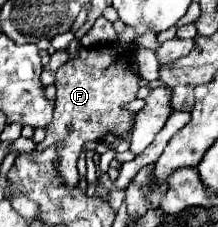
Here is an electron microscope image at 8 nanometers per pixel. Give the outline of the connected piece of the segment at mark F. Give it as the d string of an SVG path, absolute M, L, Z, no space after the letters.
M126 25L124 31L116 35L114 43L98 45L98 47L80 47L80 43L74 39L66 49L70 51L70 55L76 57L64 63L56 73L58 97L54 105L54 117L46 127L44 141L36 143L36 151L44 151L50 145L56 147L58 153L56 171L70 189L74 189L80 181L76 161L86 141L100 141L106 135L126 137L126 133L132 129L136 115L124 109L124 105L136 99L142 81L142 75L132 69L134 49L138 47L158 51L160 47L158 35L152 29L146 29L144 33L136 33L134 27Z

